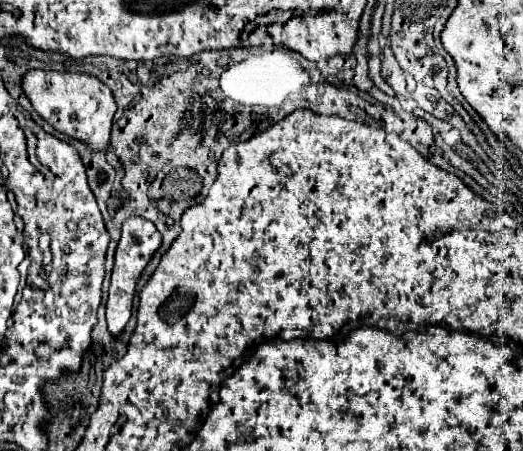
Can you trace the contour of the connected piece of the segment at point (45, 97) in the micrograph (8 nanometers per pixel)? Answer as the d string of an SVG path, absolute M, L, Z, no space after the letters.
M29 70L21 78L21 90L31 100L35 112L61 134L85 142L91 150L105 150L109 146L111 122L117 104L113 100L111 90L99 78L83 72Z

